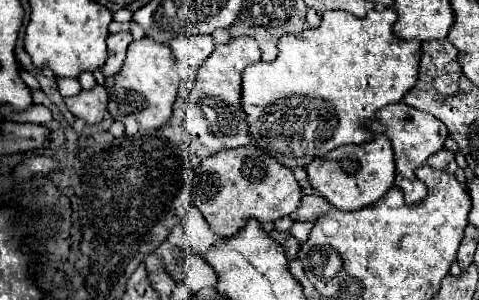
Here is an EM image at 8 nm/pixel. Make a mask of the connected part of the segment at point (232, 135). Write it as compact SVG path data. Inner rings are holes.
M249 36L233 38L229 44L219 44L197 72L191 94L185 100L185 134L207 146L211 152L225 148L241 148L253 142L245 112L241 108L241 72L261 60L257 42Z

